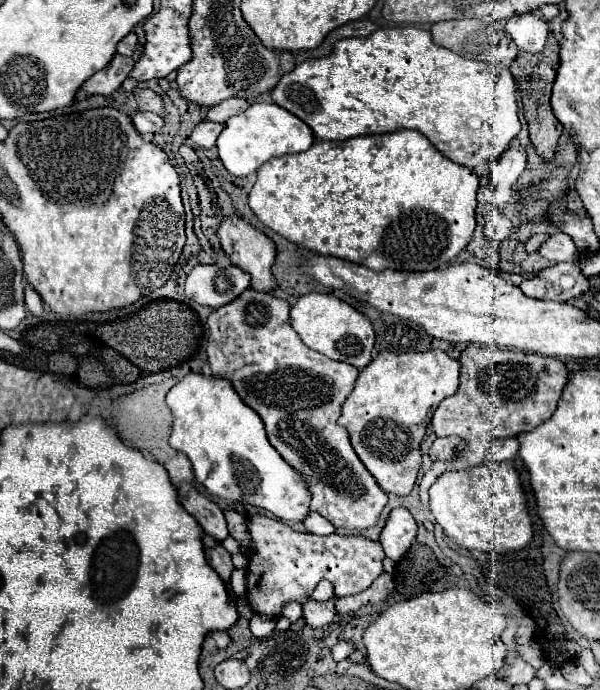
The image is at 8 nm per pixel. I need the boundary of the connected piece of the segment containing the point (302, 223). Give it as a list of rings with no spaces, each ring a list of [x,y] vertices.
[[[419,131],[353,137],[341,143],[317,141],[301,155],[285,155],[257,171],[249,207],[263,225],[295,245],[319,255],[333,255],[373,271],[429,271],[445,267],[471,241],[475,231],[479,181],[473,169],[445,159]]]

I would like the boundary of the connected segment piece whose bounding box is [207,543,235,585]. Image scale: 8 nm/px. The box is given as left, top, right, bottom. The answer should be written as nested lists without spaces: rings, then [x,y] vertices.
[[[219,543],[217,547],[207,551],[207,559],[211,563],[211,567],[217,571],[217,575],[229,585],[231,581],[231,573],[233,573],[233,563],[231,563],[231,555],[225,551],[225,547]]]

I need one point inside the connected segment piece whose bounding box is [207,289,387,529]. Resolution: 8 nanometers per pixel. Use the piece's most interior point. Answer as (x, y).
(298, 393)

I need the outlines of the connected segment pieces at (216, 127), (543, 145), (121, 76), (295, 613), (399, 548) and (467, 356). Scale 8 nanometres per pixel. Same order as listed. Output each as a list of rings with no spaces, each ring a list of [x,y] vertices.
[[[201,121],[195,129],[191,139],[203,147],[203,149],[213,149],[217,145],[217,137],[221,135],[223,125],[221,123],[209,123],[209,121]]]
[[[549,35],[547,45],[541,53],[531,55],[531,53],[521,53],[517,55],[517,61],[511,63],[511,73],[515,77],[515,81],[519,83],[519,91],[521,91],[521,101],[523,101],[523,109],[525,109],[525,119],[529,125],[529,139],[537,151],[537,155],[543,161],[551,161],[555,155],[555,147],[557,141],[563,133],[561,123],[555,119],[551,105],[549,105],[549,97],[551,97],[551,85],[555,81],[555,73],[559,67],[559,45],[557,39],[553,35]]]
[[[115,55],[113,61],[109,61],[109,65],[105,69],[101,69],[99,73],[91,75],[85,83],[83,83],[83,91],[85,93],[99,93],[99,95],[111,95],[115,89],[121,87],[121,83],[125,81],[125,77],[129,75],[131,67],[133,67],[133,59],[125,57],[125,55]]]
[[[295,602],[286,603],[283,607],[283,615],[293,624],[302,616],[302,606]]]
[[[397,507],[389,513],[379,541],[383,545],[385,555],[393,561],[399,561],[409,551],[415,537],[417,537],[417,523],[413,515],[407,509]]]
[[[469,345],[461,351],[461,377],[459,391],[453,397],[443,399],[443,403],[435,409],[431,429],[437,437],[459,435],[467,441],[465,455],[459,461],[439,461],[433,463],[431,469],[423,475],[419,483],[421,503],[429,509],[429,487],[443,475],[445,471],[469,469],[487,461],[487,447],[493,439],[515,437],[519,433],[533,431],[545,423],[561,397],[561,391],[569,379],[569,371],[563,361],[553,357],[543,357],[525,351],[509,351],[509,349],[489,349],[483,345]]]

